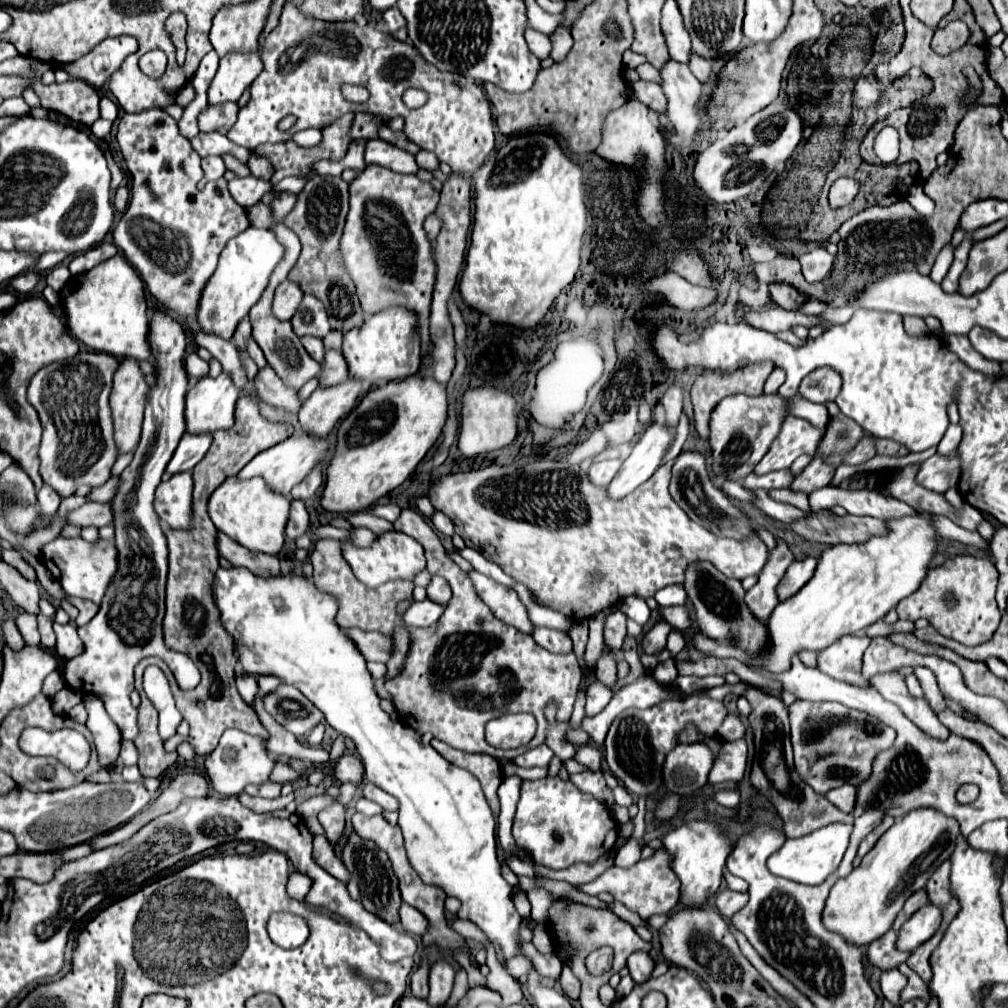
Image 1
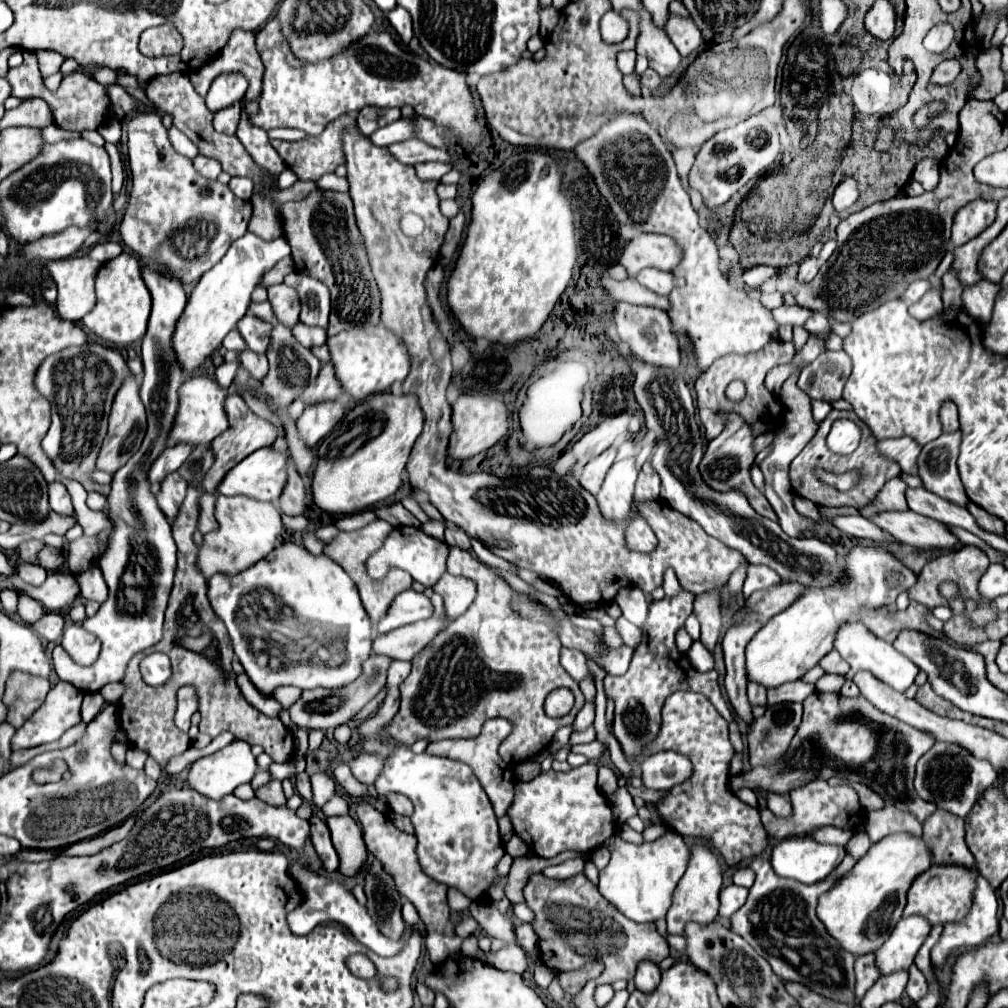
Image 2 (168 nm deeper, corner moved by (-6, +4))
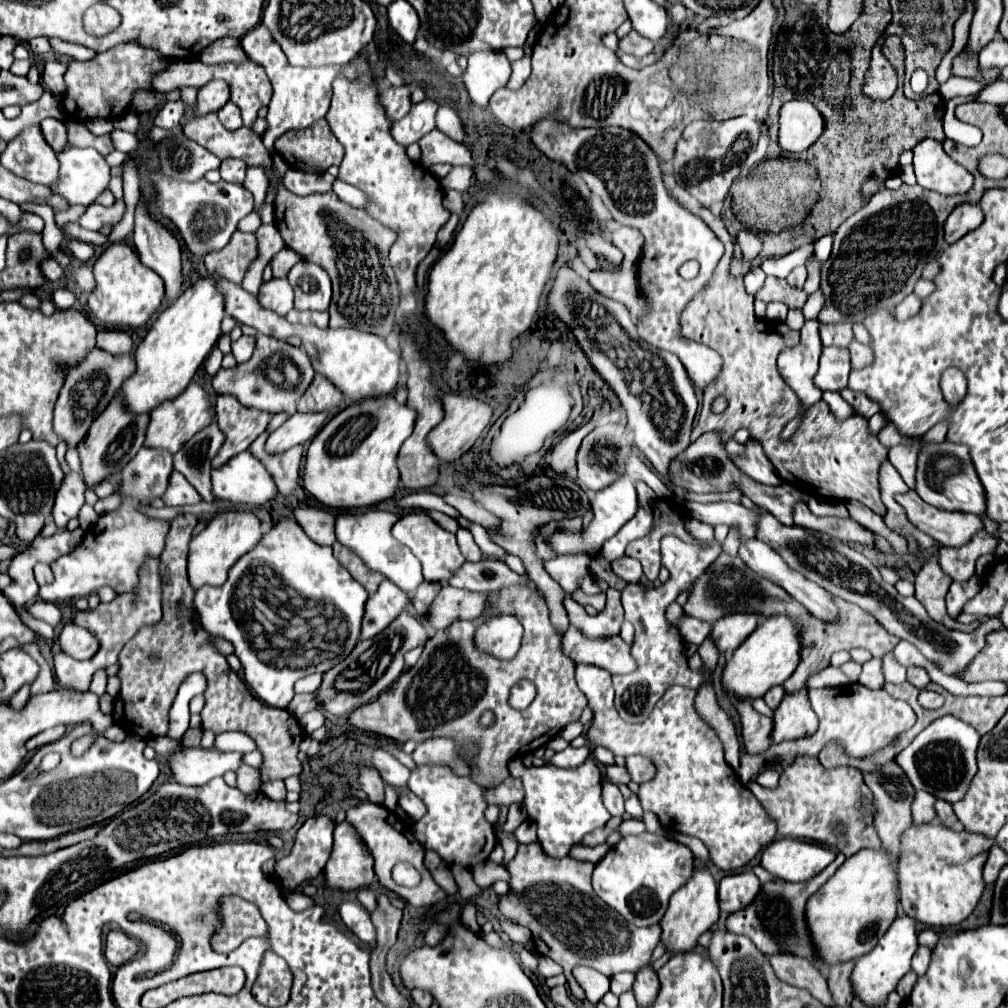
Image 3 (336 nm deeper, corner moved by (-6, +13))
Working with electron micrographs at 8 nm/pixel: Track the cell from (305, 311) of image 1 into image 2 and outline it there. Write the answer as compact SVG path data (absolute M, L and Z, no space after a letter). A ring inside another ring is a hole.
M291 272L289 276L285 276L285 284L293 286L301 298L301 322L307 326L327 328L329 312L331 312L327 286L299 272Z

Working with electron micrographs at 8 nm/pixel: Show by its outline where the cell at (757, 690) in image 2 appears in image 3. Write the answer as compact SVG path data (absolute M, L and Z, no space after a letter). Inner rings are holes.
M773 687L773 689L769 689L767 693L765 693L765 703L775 711L777 707L779 707L779 701L785 697L785 691L783 691L783 687Z

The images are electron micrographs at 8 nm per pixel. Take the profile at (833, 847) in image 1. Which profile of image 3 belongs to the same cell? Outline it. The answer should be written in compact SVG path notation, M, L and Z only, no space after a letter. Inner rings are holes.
M783 837L763 849L761 867L785 881L807 881L821 873L833 859L835 853L823 845Z

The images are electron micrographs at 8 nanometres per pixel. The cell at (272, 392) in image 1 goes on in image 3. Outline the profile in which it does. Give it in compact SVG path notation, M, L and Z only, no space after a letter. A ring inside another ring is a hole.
M243 335L241 339L233 341L233 345L231 345L231 351L233 351L237 363L249 361L253 355L253 349L255 349L255 337L249 337L249 335Z

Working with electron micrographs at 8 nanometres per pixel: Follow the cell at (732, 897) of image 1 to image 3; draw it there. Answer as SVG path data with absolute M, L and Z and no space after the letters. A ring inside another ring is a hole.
M753 871L723 877L719 883L721 911L735 913L739 909L745 909L755 899L755 893L759 893L759 889L761 889L761 881L755 877Z

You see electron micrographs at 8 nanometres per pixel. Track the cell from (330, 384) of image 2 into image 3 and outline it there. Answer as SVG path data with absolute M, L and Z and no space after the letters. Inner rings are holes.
M315 375L309 389L303 393L303 397L297 401L299 413L329 413L339 407L343 395L335 385L331 385L323 375Z

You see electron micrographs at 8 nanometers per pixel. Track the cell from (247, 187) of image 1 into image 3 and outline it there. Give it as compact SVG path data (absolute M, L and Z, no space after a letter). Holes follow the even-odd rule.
M227 159L227 161L221 161L219 173L221 173L223 181L241 185L245 181L245 169L247 169L247 165L243 165L243 161L239 161L239 159Z

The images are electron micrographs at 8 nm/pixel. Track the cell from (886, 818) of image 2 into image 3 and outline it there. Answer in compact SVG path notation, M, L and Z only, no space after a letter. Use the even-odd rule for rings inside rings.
M917 791L915 793L915 801L913 801L913 823L921 825L921 823L931 823L937 815L935 815L935 797L931 797L931 793L923 793Z

